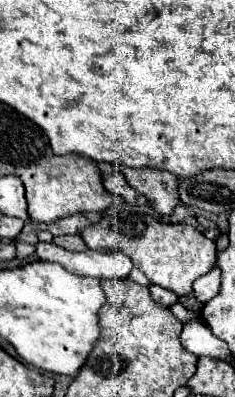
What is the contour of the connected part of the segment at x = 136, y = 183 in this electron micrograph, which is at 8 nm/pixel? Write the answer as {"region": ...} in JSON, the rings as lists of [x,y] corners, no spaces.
{"region":[[[115,165],[115,169],[123,173],[129,185],[143,193],[159,213],[169,215],[179,203],[177,177],[171,173],[165,173],[163,169],[133,169],[127,165]]]}

